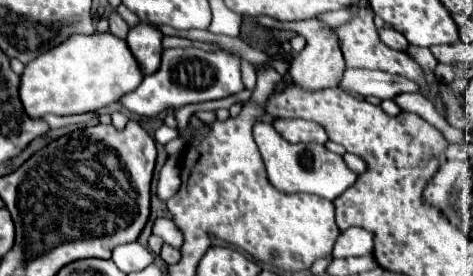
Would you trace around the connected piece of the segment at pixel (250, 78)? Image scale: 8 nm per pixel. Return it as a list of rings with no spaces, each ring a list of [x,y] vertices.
[[[242,59],[242,81],[244,81],[244,85],[246,85],[246,89],[254,89],[254,85],[256,85],[256,73],[254,73],[254,65],[252,63],[248,63],[248,61],[244,61]]]

